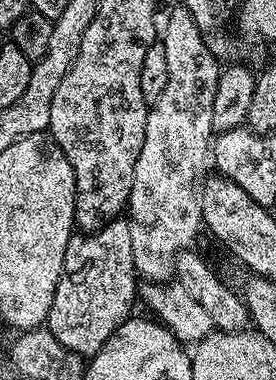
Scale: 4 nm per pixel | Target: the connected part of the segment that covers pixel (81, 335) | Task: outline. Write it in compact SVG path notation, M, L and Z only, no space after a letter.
M120 216L113 222L106 222L100 230L72 233L69 244L65 248L65 260L61 268L61 276L57 280L57 292L53 292L53 304L49 308L49 316L47 317L45 328L49 332L53 332L53 336L57 336L57 340L61 340L61 344L65 344L65 348L69 348L69 352L77 352L84 360L90 360L105 344L105 340L109 340L109 336L113 336L113 332L117 332L117 328L121 323L132 317L134 310L131 309L134 308L135 302L137 306L137 275L133 264L133 243L129 236L129 221L126 217Z

